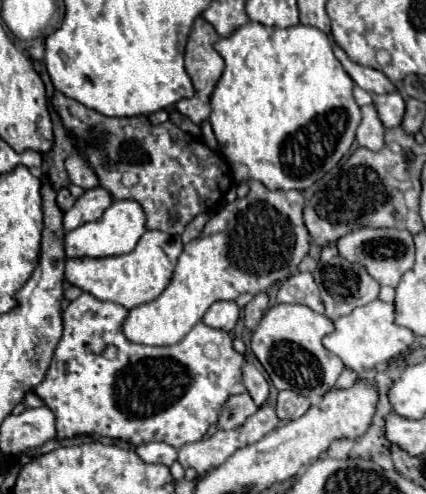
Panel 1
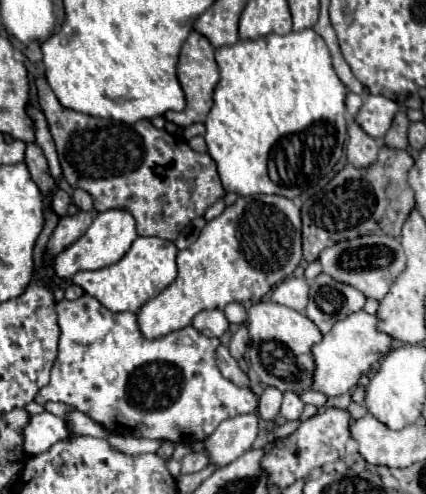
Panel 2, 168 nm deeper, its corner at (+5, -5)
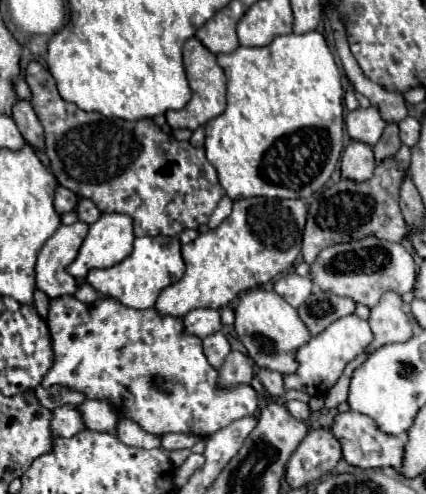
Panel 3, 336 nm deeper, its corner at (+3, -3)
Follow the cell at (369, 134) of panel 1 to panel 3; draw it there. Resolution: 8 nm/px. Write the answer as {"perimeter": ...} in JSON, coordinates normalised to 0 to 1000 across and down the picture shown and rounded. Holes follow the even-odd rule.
{"perimeter":[[[822,289],[798,322],[803,362],[822,362],[836,370],[864,366],[883,338],[873,298],[854,298],[854,289]]]}

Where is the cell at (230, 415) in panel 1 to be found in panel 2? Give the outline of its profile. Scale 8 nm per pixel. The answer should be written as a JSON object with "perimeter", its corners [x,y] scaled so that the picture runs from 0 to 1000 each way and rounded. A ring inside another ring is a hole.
{"perimeter":[[[596,836],[554,840],[512,860],[512,868],[484,885],[479,901],[493,933],[507,941],[535,941],[587,909],[606,877],[606,844]]]}

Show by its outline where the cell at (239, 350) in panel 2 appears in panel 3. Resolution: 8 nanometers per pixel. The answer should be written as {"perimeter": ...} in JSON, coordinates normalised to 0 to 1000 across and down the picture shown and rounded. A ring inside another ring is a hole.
{"perimeter":[[[545,711],[526,727],[521,743],[512,747],[512,783],[545,787],[563,779],[587,779],[592,763],[596,763],[596,751],[592,751],[587,723],[577,723],[563,711]]]}

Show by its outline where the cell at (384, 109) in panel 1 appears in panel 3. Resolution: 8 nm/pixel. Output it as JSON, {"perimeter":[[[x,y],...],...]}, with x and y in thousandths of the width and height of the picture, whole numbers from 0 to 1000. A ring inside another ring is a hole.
{"perimeter":[[[878,217],[864,221],[836,221],[812,233],[812,265],[826,285],[883,294],[901,265],[906,249],[892,241],[892,229]]]}

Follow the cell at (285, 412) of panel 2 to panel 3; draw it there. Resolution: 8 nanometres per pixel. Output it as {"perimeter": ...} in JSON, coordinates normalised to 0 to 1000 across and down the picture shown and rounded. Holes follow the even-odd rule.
{"perimeter":[[[681,812],[676,816],[676,832],[700,848],[700,852],[718,852],[728,844],[728,824],[709,812]]]}

